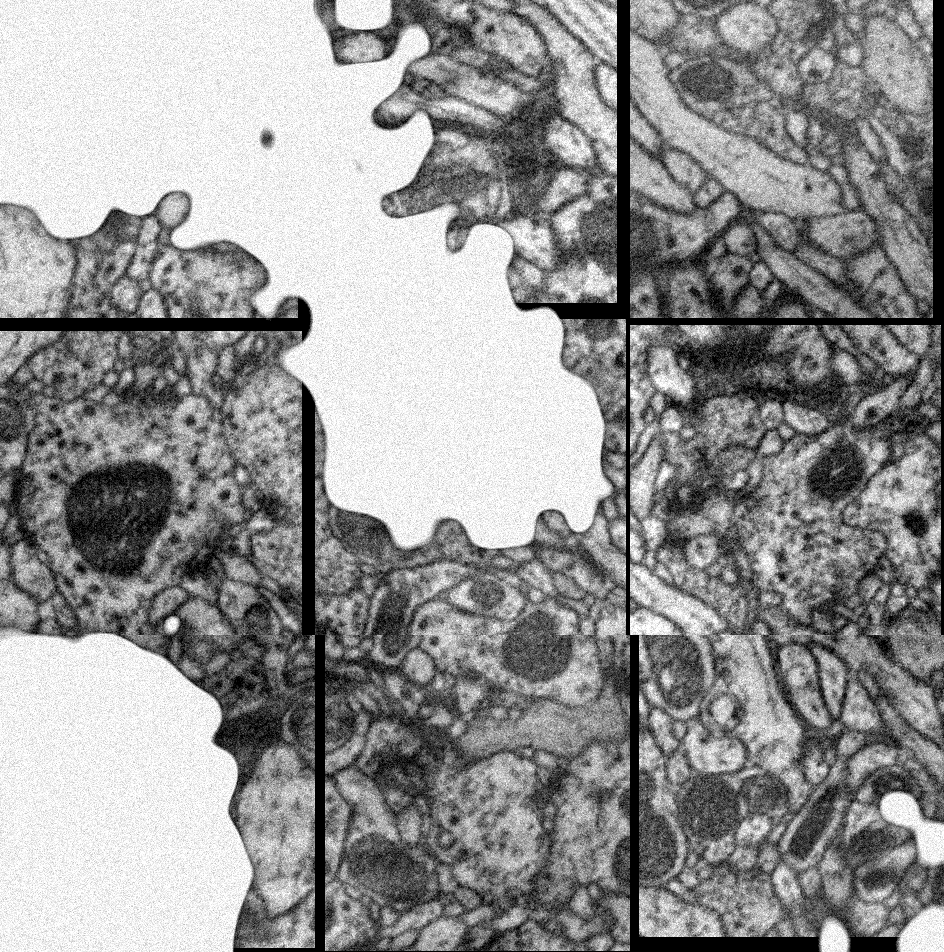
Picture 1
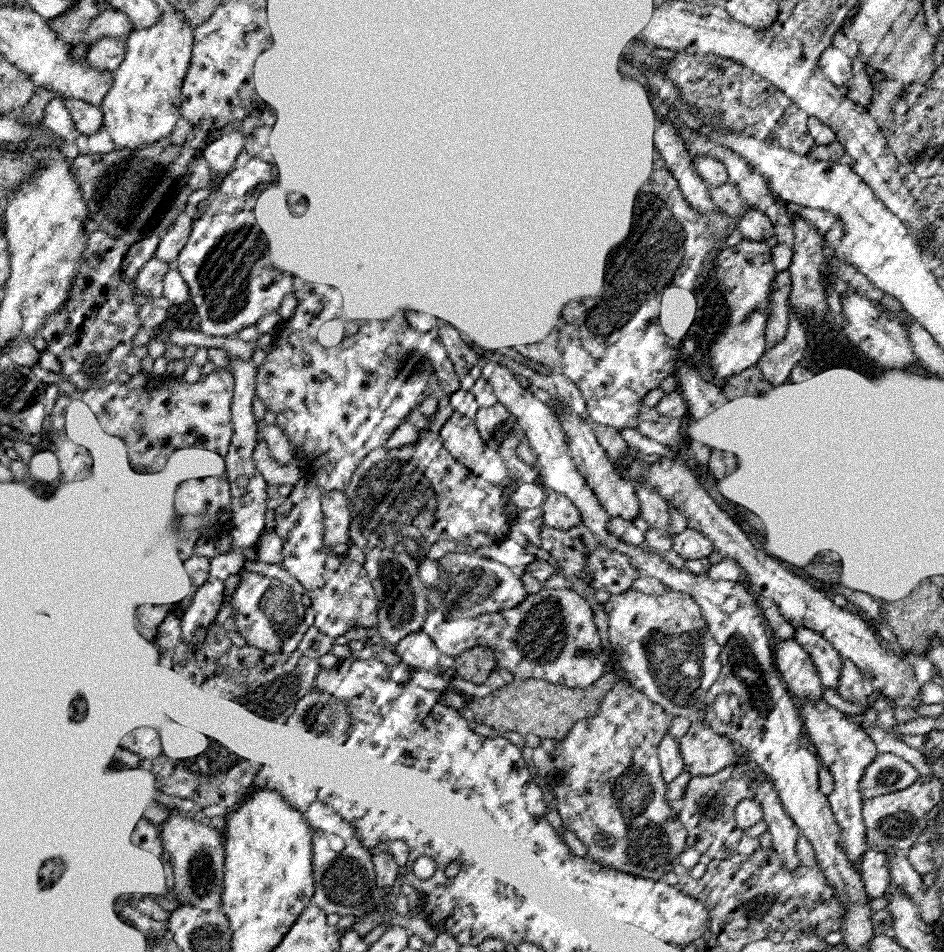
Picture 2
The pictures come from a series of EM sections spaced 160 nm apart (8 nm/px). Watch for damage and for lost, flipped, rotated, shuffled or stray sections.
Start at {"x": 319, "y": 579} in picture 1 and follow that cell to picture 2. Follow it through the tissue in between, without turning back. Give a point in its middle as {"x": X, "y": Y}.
{"x": 336, "y": 510}

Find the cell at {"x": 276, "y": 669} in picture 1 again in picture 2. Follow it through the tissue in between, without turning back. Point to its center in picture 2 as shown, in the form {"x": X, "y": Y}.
{"x": 270, "y": 617}

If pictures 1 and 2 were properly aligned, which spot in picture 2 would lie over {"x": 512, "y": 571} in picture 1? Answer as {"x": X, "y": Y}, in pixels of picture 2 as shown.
{"x": 523, "y": 557}

